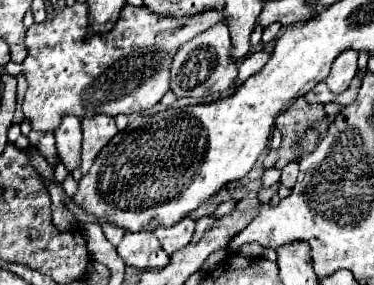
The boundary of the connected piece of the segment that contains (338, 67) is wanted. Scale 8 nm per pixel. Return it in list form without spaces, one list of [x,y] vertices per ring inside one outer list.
[[[352,50],[342,52],[342,56],[336,56],[336,60],[332,62],[332,70],[330,70],[328,78],[324,80],[334,94],[340,94],[348,88],[350,80],[358,72],[356,62],[358,62],[358,52],[352,52]]]

